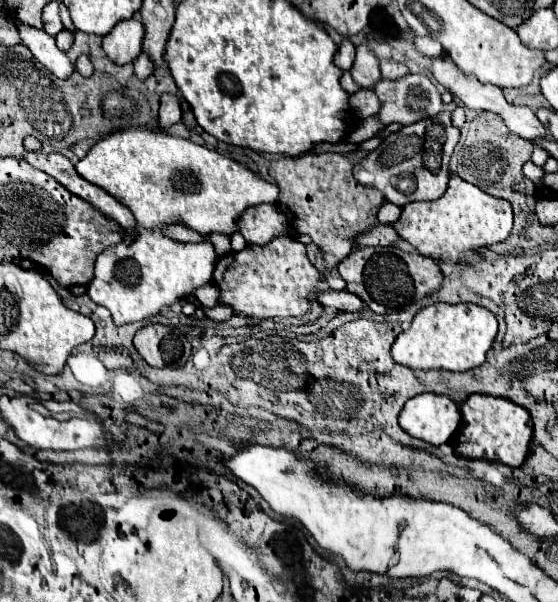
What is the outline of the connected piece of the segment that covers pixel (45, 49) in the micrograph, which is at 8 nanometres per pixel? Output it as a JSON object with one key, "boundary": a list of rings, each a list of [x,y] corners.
{"boundary":[[[16,22],[22,44],[30,48],[30,52],[36,56],[38,62],[42,62],[56,78],[68,78],[74,72],[74,66],[70,64],[68,56],[58,50],[52,36],[48,36],[44,30],[36,30],[34,26],[24,26],[24,22]]]}

